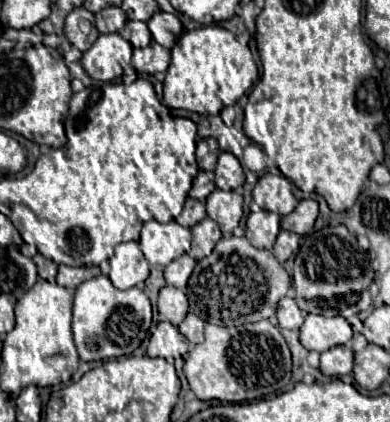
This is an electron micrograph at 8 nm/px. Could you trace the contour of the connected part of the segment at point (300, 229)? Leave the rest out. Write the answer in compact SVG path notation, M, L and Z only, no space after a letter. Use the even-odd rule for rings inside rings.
M301 200L291 214L281 218L281 228L295 234L307 234L311 232L317 214L319 214L319 208L315 200Z

